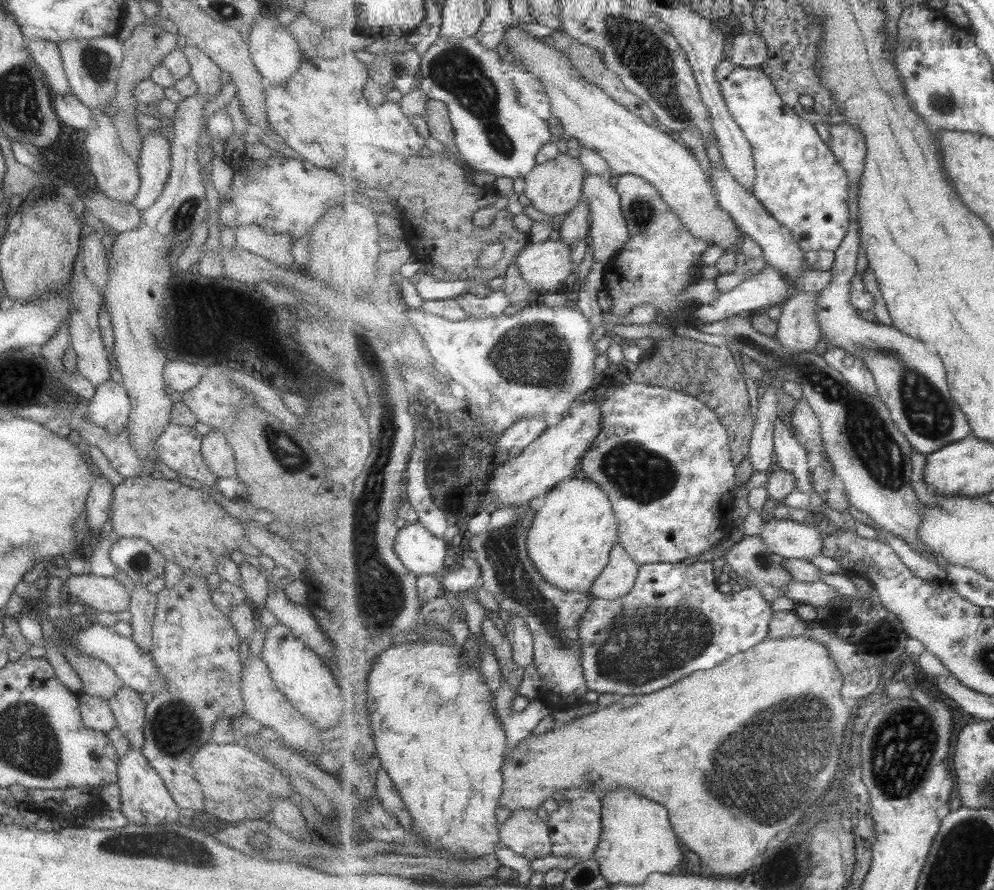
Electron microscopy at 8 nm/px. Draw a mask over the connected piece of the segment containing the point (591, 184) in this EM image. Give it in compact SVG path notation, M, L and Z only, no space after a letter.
M586 174L586 182L584 182L584 194L586 201L590 201L592 207L592 223L591 236L593 238L594 259L600 264L607 264L614 260L617 253L626 246L626 242L632 238L630 227L628 227L628 219L624 217L624 209L622 208L622 195L617 186L610 183L608 175Z

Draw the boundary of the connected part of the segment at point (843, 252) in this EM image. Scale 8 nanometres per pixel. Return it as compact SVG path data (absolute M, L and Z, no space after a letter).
M842 122L836 127L830 127L833 135L832 150L836 153L838 160L848 171L850 177L850 211L852 211L852 226L848 232L847 239L842 244L842 247L836 251L837 260L834 268L832 268L834 281L821 294L821 300L818 303L818 318L823 329L823 338L828 344L829 348L838 346L846 349L850 354L864 359L868 363L868 367L874 373L879 388L882 391L882 400L888 404L892 411L892 417L896 423L899 424L900 430L907 435L908 440L911 440L912 446L918 450L922 455L934 454L954 444L959 440L964 440L966 437L973 435L972 425L970 419L966 416L964 409L955 400L952 395L951 385L949 384L949 370L947 364L944 363L942 356L938 353L934 345L925 343L919 338L909 336L902 330L895 328L893 325L886 326L886 324L872 323L865 320L859 310L851 302L852 297L852 282L858 275L858 258L860 258L860 246L862 246L862 222L860 222L860 190L858 190L858 183L862 179L862 175L866 173L866 165L868 164L868 138L854 128L848 122Z

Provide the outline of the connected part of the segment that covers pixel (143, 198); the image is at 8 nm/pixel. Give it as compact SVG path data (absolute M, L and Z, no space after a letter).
M148 136L143 142L139 162L140 188L133 205L142 212L158 199L171 172L171 141Z

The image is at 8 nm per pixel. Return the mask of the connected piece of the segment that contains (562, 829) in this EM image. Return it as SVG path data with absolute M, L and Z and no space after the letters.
M568 788L563 791L569 802L560 802L559 809L550 813L550 819L546 821L550 825L552 841L554 841L553 854L560 857L580 858L580 861L594 858L604 834L604 804L603 797L596 790L588 788Z

